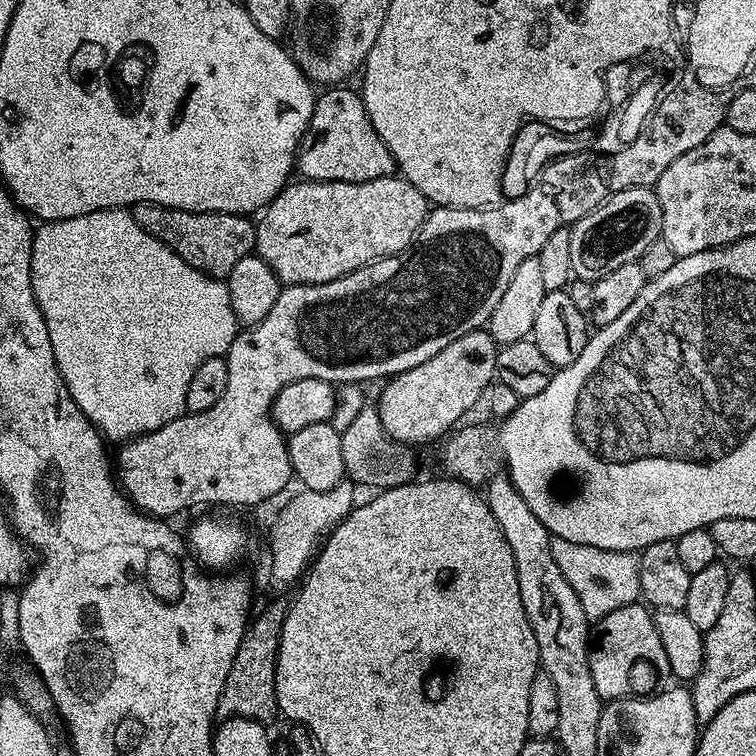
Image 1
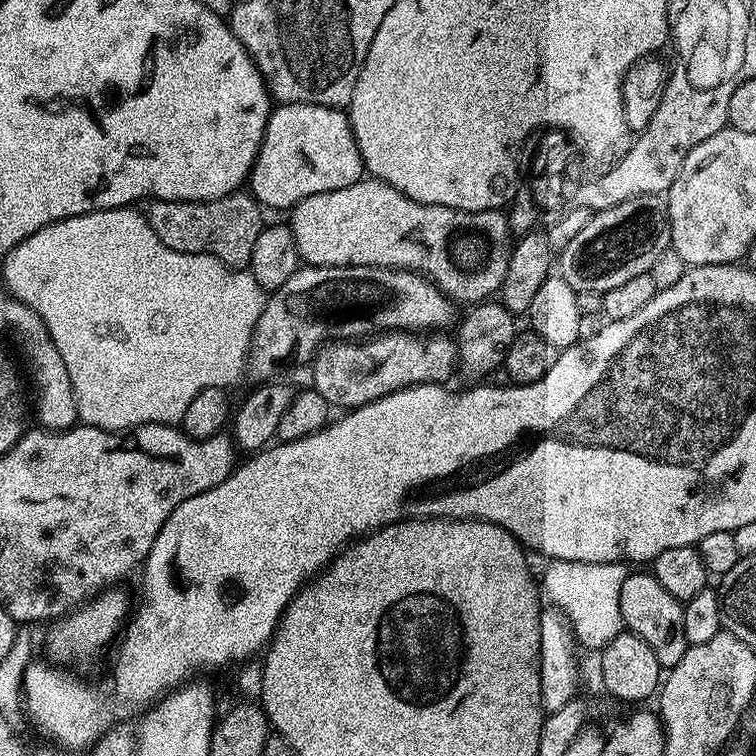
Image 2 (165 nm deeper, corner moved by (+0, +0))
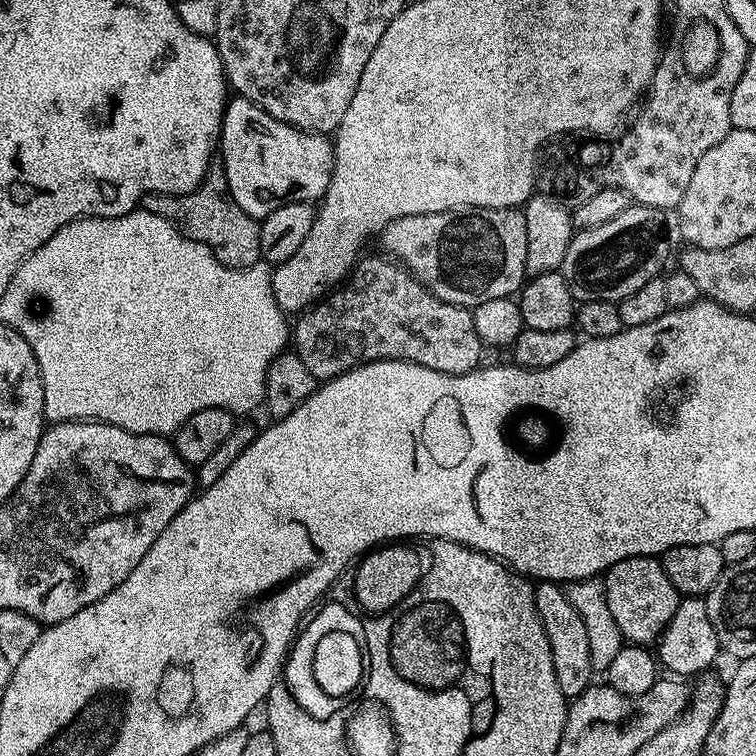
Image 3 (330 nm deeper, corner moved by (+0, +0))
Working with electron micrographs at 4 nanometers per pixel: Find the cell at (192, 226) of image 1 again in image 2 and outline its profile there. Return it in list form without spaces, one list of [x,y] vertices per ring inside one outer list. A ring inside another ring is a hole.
[[[241,190],[231,192],[217,200],[153,200],[151,198],[139,205],[139,212],[146,218],[150,230],[170,246],[170,250],[189,252],[190,254],[210,254],[218,258],[227,268],[248,268],[250,258],[254,254],[254,242],[258,242],[258,234],[266,226],[265,213],[255,196]]]

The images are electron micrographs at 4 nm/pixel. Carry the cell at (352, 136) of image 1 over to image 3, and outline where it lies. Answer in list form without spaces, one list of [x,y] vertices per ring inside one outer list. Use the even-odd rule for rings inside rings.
[[[233,95],[224,107],[218,156],[224,162],[232,200],[246,214],[263,218],[295,200],[316,202],[323,198],[334,174],[336,150],[327,135],[304,132],[266,114],[245,96]]]

